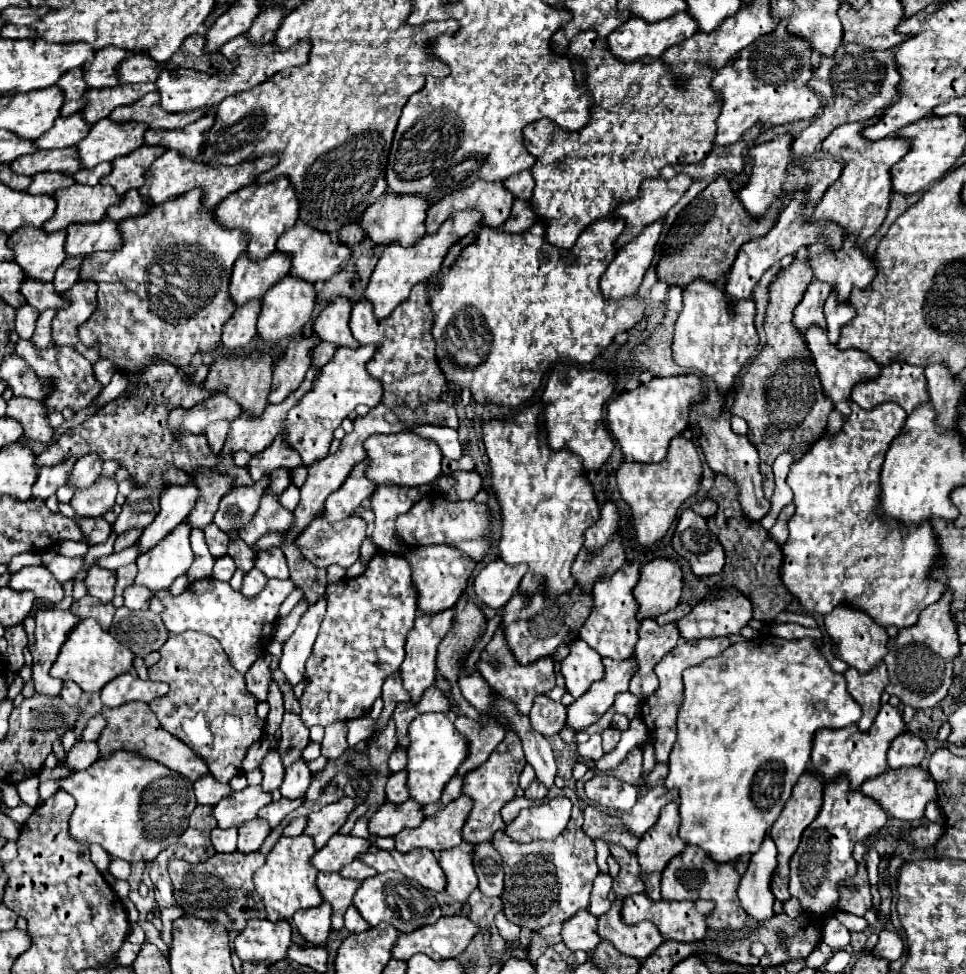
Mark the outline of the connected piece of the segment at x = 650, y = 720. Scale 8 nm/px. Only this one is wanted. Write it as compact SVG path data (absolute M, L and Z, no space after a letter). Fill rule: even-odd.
M728 637L701 638L699 640L681 640L677 648L673 648L657 666L655 674L659 678L659 690L649 696L643 706L641 706L641 720L647 724L649 730L649 742L655 746L655 756L657 762L667 762L667 756L671 754L671 748L675 744L675 724L677 724L677 714L679 714L679 704L683 702L683 670L701 664L707 658L719 656L723 650L731 646L731 640Z

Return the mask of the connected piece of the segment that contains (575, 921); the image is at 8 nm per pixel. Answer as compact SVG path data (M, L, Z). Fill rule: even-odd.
M587 910L577 912L571 920L567 920L563 924L563 942L573 952L577 952L577 950L593 952L597 948L597 944L601 942L599 934L597 934L597 916L593 916Z

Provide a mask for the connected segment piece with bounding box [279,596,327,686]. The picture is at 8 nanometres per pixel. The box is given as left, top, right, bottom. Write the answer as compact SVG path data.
M323 596L313 606L309 606L309 610L299 620L297 630L283 644L283 656L281 656L279 668L293 686L299 684L305 674L305 662L311 656L311 648L317 638L319 624L325 616L325 608L327 608L327 598Z

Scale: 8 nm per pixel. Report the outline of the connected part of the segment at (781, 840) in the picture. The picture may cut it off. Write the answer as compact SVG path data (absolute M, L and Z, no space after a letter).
M807 770L807 772L799 778L799 782L795 784L791 798L787 800L787 804L785 804L785 808L783 808L783 812L781 812L781 816L777 818L777 822L775 822L773 828L771 828L771 838L775 840L777 850L779 850L779 854L777 854L779 866L777 866L777 870L775 870L775 876L773 876L773 882L771 882L771 890L773 890L773 894L775 894L775 898L781 900L781 902L785 902L785 900L791 896L791 894L789 894L789 860L791 860L793 852L795 852L797 846L799 846L799 840L801 840L803 830L805 830L805 828L815 820L815 816L819 814L819 808L821 808L821 804L823 804L823 786L825 786L823 780L819 780L819 776L811 776L811 770Z

